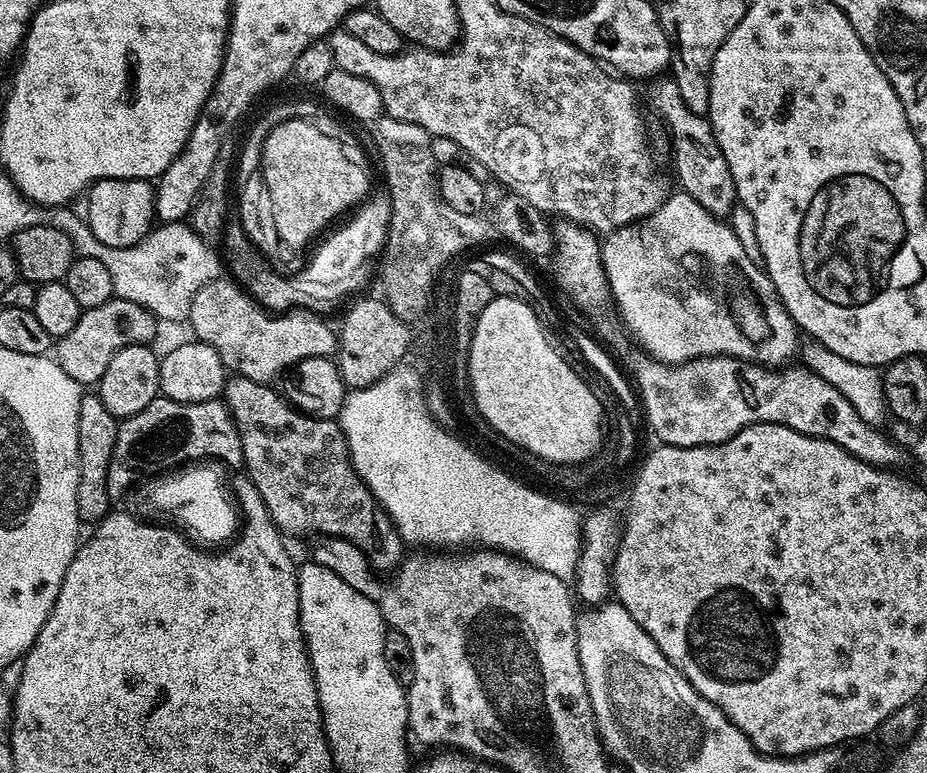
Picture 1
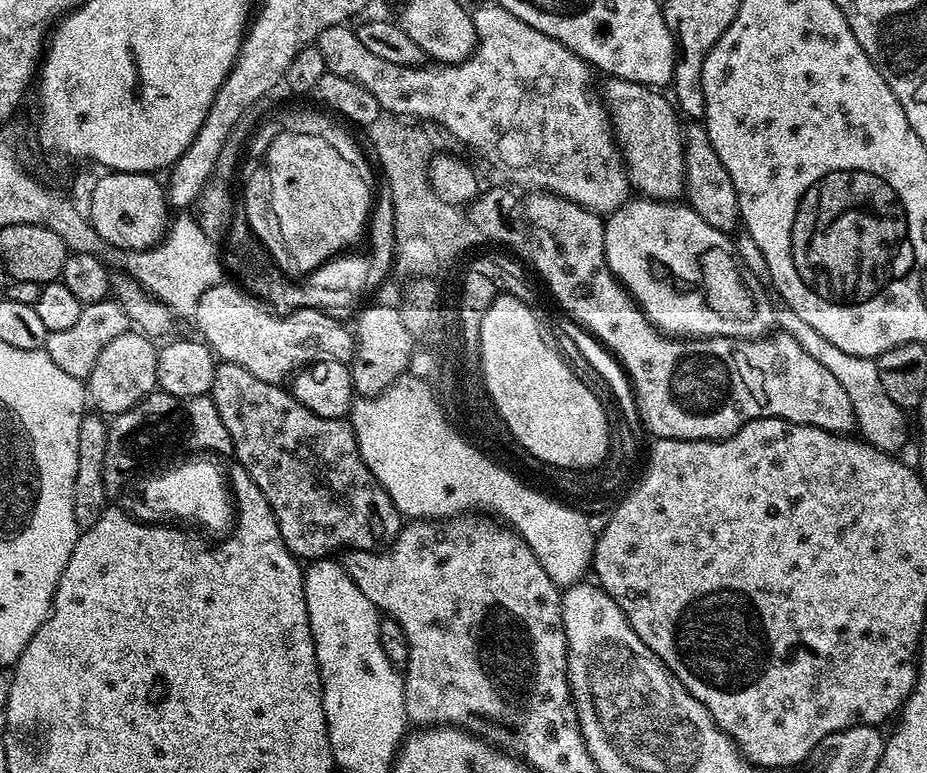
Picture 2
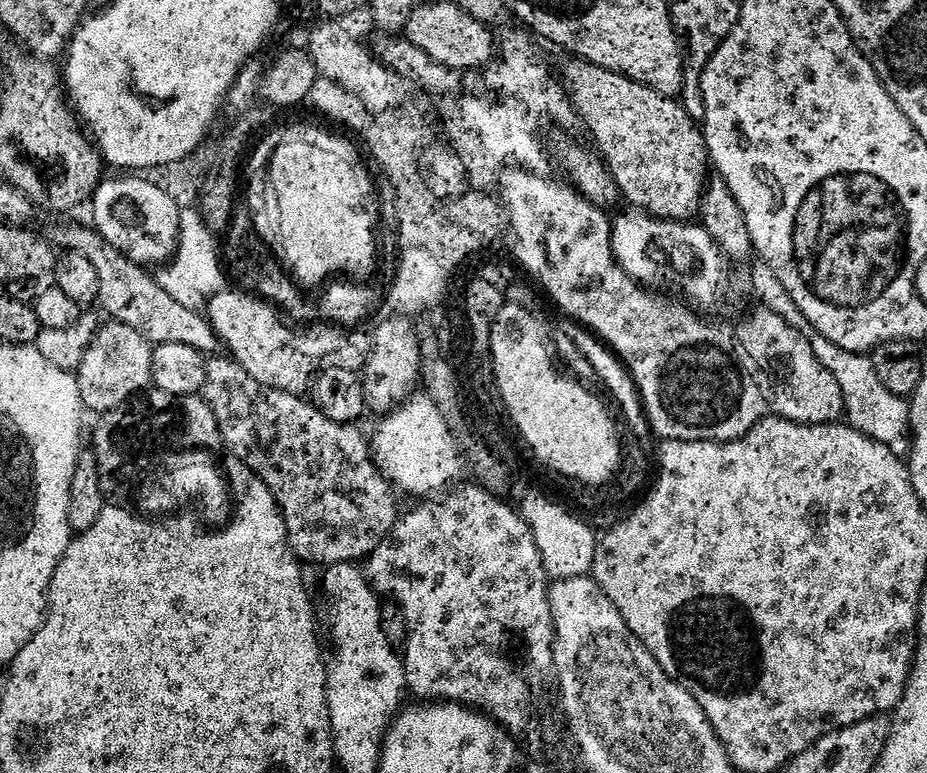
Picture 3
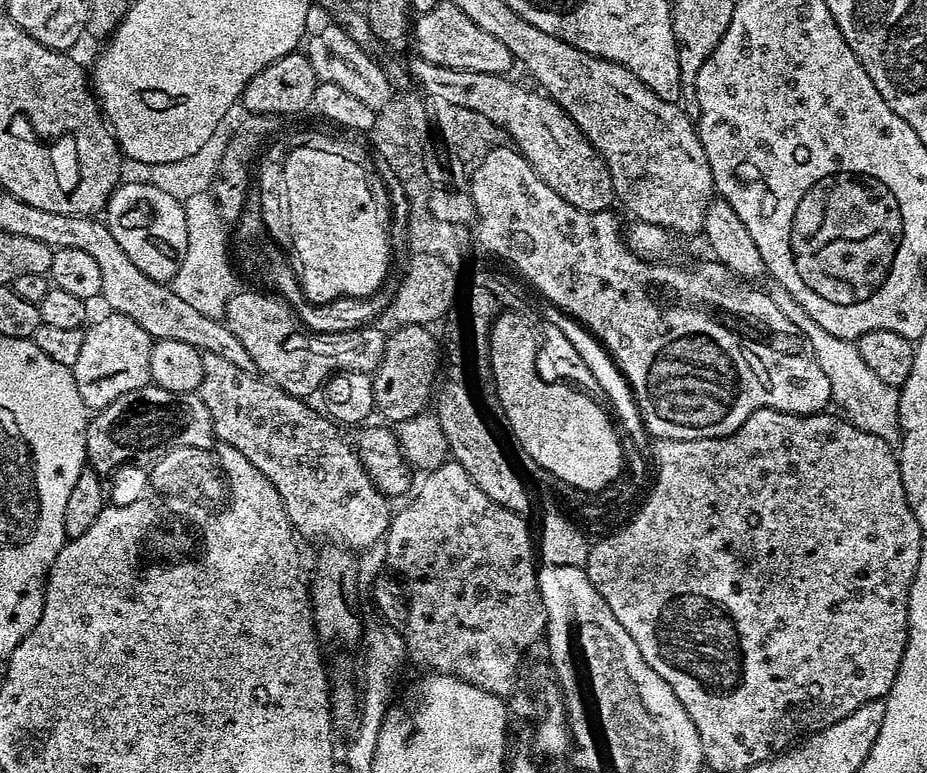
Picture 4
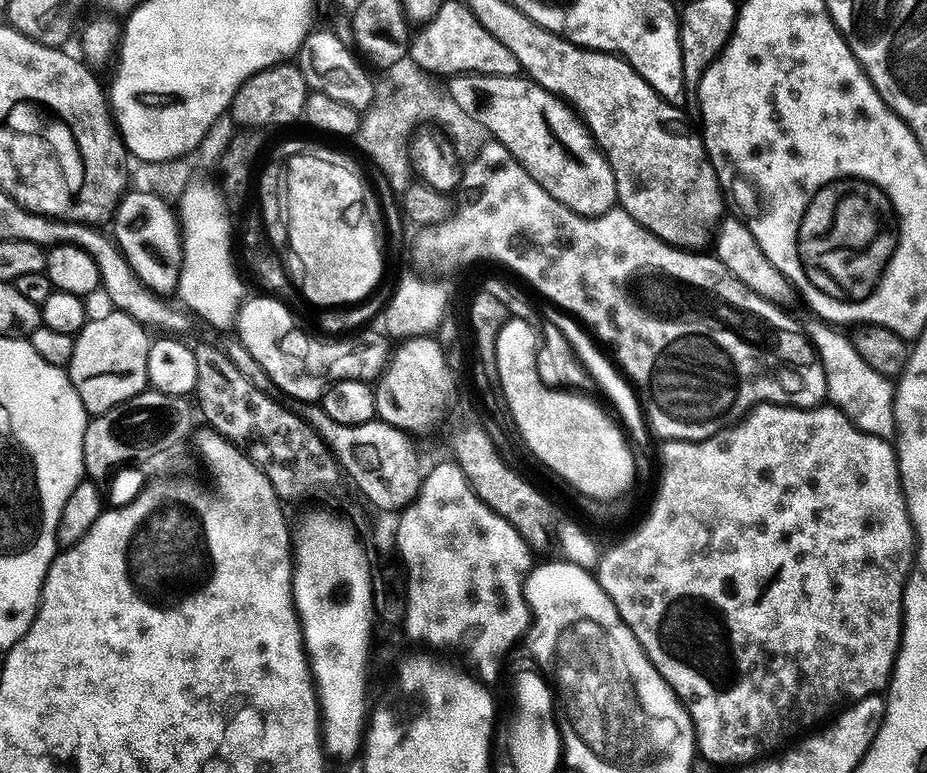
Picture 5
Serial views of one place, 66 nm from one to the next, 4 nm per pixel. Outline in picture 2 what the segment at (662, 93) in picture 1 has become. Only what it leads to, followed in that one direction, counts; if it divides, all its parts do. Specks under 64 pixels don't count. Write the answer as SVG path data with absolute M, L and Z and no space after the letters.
M689 123L683 129L683 134L684 196L686 197L686 203L709 226L714 226L714 230L722 230L729 234L735 233L742 224L738 194L734 190L734 182L730 182L730 174L726 174L726 166L722 166L722 158L718 158L718 154L714 154L714 146L710 146L710 138L703 123Z

